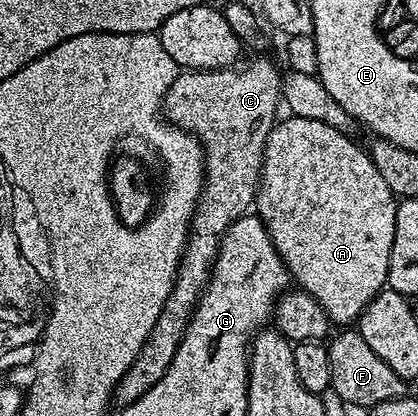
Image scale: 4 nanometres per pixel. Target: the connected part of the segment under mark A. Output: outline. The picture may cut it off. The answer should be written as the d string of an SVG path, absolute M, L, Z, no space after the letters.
M285 118L277 122L266 141L254 211L270 233L270 241L274 241L274 249L282 257L295 286L314 297L333 324L352 325L374 296L385 290L398 199L390 185L382 181L382 173L378 173L371 154L351 143L347 134L320 121Z

